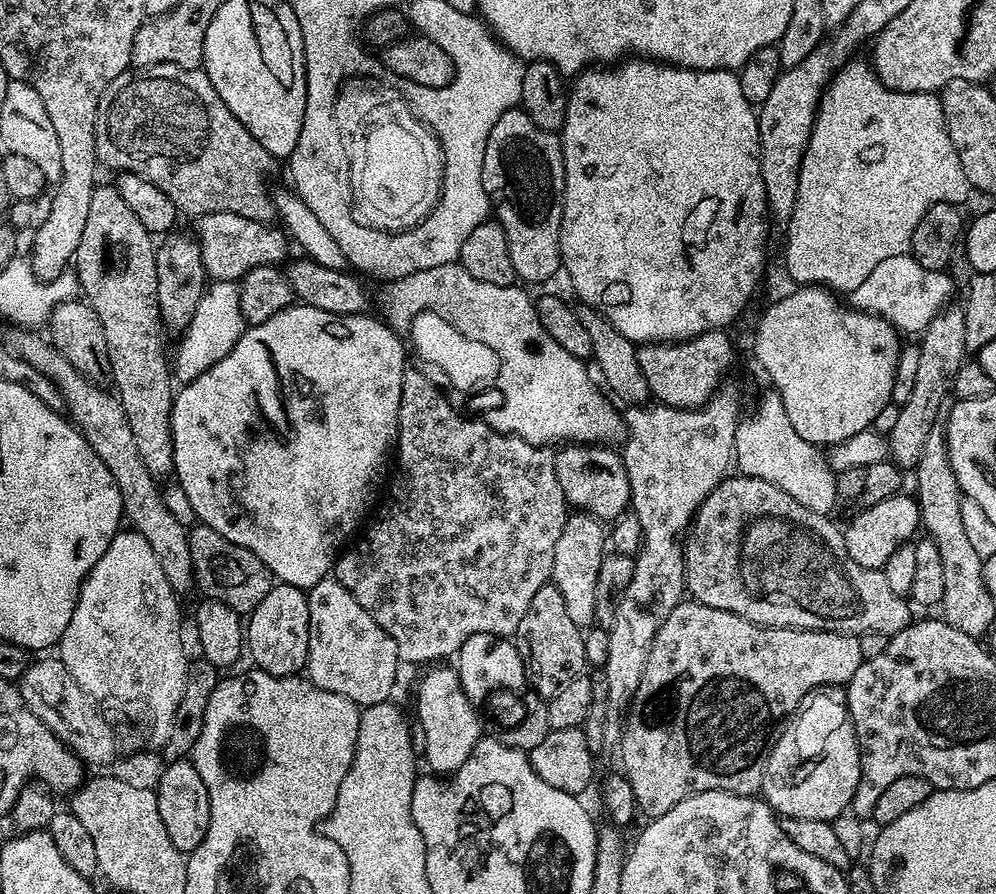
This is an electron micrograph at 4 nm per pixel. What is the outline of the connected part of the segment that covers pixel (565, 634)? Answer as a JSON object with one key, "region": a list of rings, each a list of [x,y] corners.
{"region":[[[551,582],[542,585],[530,606],[526,606],[526,614],[514,634],[515,646],[525,666],[527,687],[545,700],[552,700],[566,682],[585,671],[584,638],[585,633],[566,614],[566,601],[558,594],[556,585]]]}

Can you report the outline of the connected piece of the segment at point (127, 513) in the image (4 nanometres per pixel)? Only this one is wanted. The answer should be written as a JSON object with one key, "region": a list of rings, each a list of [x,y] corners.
{"region":[[[12,326],[9,329],[8,337],[6,337],[9,350],[18,358],[30,362],[30,366],[34,366],[36,370],[46,374],[50,378],[50,382],[54,382],[54,386],[58,386],[58,390],[64,399],[67,415],[72,423],[80,429],[80,433],[86,437],[89,444],[92,445],[92,449],[96,451],[98,458],[102,458],[106,470],[110,470],[110,474],[122,494],[124,516],[127,523],[129,520],[132,523],[129,525],[134,531],[142,534],[142,538],[146,538],[146,542],[150,542],[150,550],[154,550],[154,554],[158,558],[158,566],[162,566],[162,574],[166,574],[166,582],[170,582],[173,592],[177,594],[190,591],[191,588],[194,588],[194,573],[192,559],[190,558],[190,546],[188,545],[188,532],[174,518],[174,515],[170,514],[170,510],[166,508],[166,502],[163,500],[161,485],[150,474],[150,470],[146,470],[146,462],[142,462],[142,454],[138,454],[138,446],[134,443],[134,434],[130,434],[130,422],[126,422],[126,414],[120,405],[119,396],[113,394],[109,389],[108,393],[106,389],[99,388],[95,379],[83,376],[52,343],[45,339],[43,335],[40,337],[36,333],[39,331],[29,330],[24,326]]]}

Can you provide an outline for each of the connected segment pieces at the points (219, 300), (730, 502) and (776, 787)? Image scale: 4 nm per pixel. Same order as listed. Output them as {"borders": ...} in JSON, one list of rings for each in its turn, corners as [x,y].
{"borders":[[[[218,280],[207,285],[204,297],[198,302],[198,310],[194,310],[194,318],[190,318],[187,328],[183,329],[180,345],[176,348],[176,356],[189,377],[201,376],[210,366],[214,366],[226,354],[234,350],[244,333],[246,321],[240,309],[240,290],[235,283]]],[[[735,474],[729,475],[720,481],[714,491],[705,498],[699,511],[696,512],[690,525],[692,537],[683,545],[684,555],[684,583],[691,599],[697,604],[705,604],[718,610],[726,610],[738,614],[755,624],[764,624],[768,628],[815,628],[821,632],[842,632],[845,634],[859,634],[862,632],[887,632],[895,634],[901,632],[913,623],[914,615],[908,609],[909,601],[903,596],[894,594],[890,590],[890,582],[886,582],[883,571],[878,568],[867,568],[858,566],[847,556],[848,551],[844,545],[843,531],[823,512],[815,512],[802,502],[794,502],[790,494],[786,494],[777,484],[771,484],[767,478],[761,478],[756,474]]],[[[828,694],[813,695],[811,699],[809,699],[807,703],[805,703],[803,707],[801,707],[799,711],[797,711],[795,715],[793,715],[791,719],[787,721],[787,724],[789,723],[788,729],[786,729],[785,732],[777,738],[777,740],[775,737],[774,743],[771,745],[770,751],[767,753],[766,759],[762,764],[763,799],[773,812],[790,820],[793,820],[794,818],[814,818],[815,820],[827,820],[831,822],[835,816],[845,815],[845,813],[849,811],[848,803],[850,803],[851,800],[853,803],[853,801],[855,801],[858,796],[858,789],[860,786],[860,753],[862,749],[860,745],[856,743],[856,731],[852,725],[852,719],[850,718],[847,707],[845,707],[841,701],[839,704],[839,702],[836,701],[834,697],[824,695]]]]}

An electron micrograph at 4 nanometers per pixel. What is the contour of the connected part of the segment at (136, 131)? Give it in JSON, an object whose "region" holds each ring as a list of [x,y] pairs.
{"region":[[[155,64],[143,70],[123,72],[118,78],[109,82],[98,102],[96,155],[101,165],[109,164],[110,167],[116,168],[115,170],[120,172],[133,172],[149,180],[151,184],[156,184],[158,190],[162,190],[162,194],[166,194],[166,198],[170,198],[170,202],[174,202],[177,213],[184,215],[185,212],[188,216],[199,218],[211,212],[229,212],[230,214],[238,214],[242,218],[261,222],[271,221],[271,216],[274,216],[273,197],[270,192],[268,196],[267,190],[264,189],[264,179],[267,178],[268,171],[274,164],[274,158],[252,137],[250,130],[246,130],[246,126],[242,126],[242,122],[238,122],[238,118],[234,118],[234,114],[228,109],[226,102],[222,102],[218,90],[214,90],[208,73],[200,68],[181,68],[178,64]]]}

